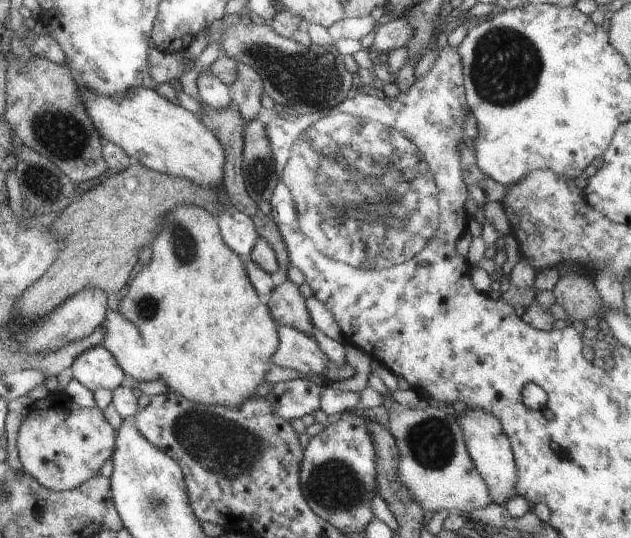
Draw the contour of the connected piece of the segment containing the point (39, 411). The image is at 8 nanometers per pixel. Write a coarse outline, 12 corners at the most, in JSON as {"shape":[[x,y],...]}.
{"shape":[[30,403],[19,463],[51,491],[99,474],[114,450],[97,407]]}

